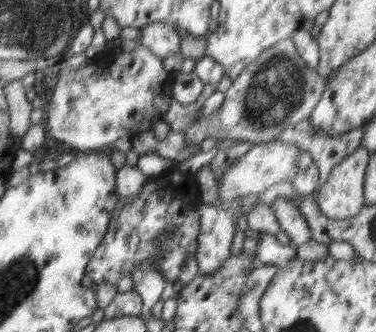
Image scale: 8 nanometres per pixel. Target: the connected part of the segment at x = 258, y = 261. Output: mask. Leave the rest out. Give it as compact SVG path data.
M261 232L254 266L273 265L279 270L295 259L296 245L281 244L271 233Z

